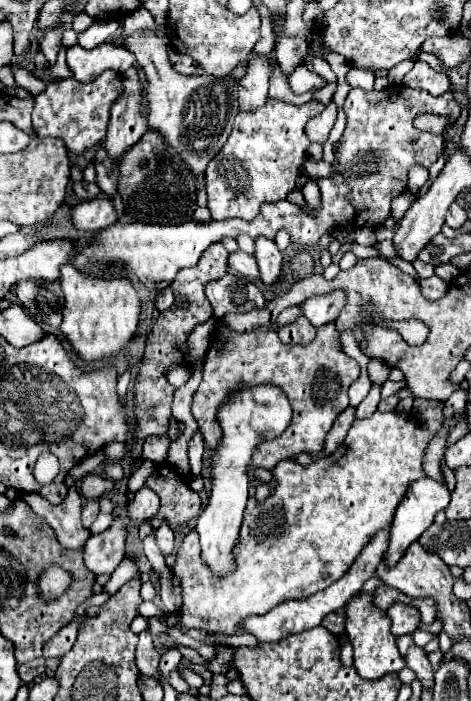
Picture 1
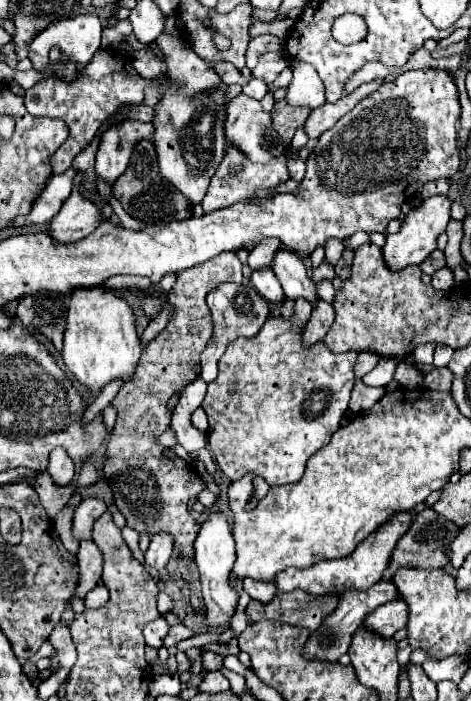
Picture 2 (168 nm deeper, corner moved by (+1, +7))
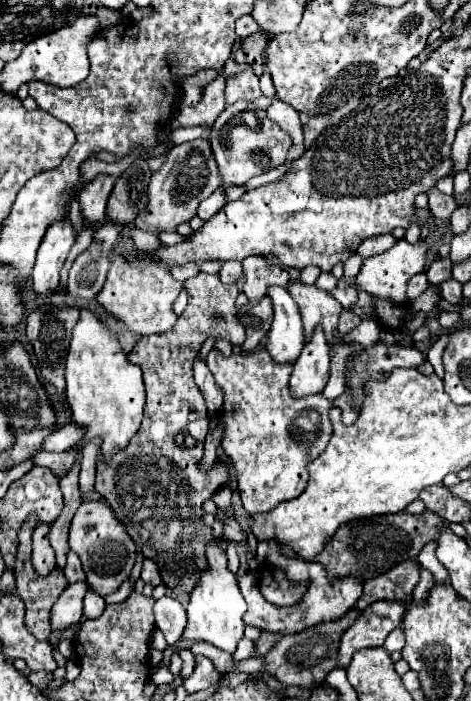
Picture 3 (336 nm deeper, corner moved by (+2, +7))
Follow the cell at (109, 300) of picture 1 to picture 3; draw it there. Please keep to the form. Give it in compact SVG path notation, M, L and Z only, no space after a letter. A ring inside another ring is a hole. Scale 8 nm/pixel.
M80 309L66 357L66 399L74 421L86 427L86 439L102 437L100 455L104 457L126 447L142 421L144 383L142 369L138 367L140 365L130 363L116 333L108 329L94 311Z

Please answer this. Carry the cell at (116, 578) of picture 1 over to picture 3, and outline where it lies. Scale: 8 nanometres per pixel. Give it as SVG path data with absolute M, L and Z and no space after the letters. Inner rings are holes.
M88 591L88 593L86 593L86 597L84 597L84 615L86 615L88 619L100 617L102 611L104 611L104 607L106 607L104 597L100 597L100 595L94 593L94 591Z

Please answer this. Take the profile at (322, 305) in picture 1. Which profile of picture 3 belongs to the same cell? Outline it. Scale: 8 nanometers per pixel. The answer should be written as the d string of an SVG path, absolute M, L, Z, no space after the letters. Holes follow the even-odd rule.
M316 327L312 339L304 345L300 357L294 363L294 371L290 377L292 397L320 393L328 381L328 373L330 373L328 343L322 327Z

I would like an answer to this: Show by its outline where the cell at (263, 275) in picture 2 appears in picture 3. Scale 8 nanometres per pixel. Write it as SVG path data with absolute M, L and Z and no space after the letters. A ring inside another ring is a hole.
M280 285L268 287L268 297L274 305L274 323L266 349L278 363L294 363L304 347L304 327L296 301Z

